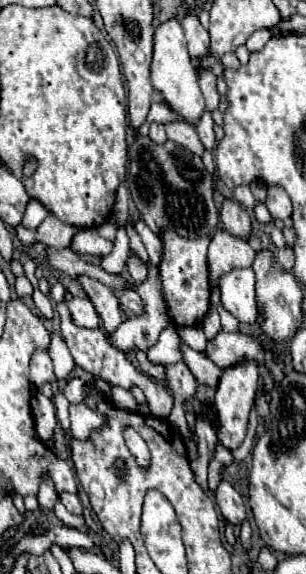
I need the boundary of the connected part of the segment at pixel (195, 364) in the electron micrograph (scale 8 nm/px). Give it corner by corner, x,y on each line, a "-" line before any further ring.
183,344
183,360
185,360
185,364
189,364
189,370
193,372
193,376
197,376
199,384
207,384
207,386
211,386
211,388
217,390
219,380
223,376
223,370
221,368
217,368
203,354
191,350
187,344

